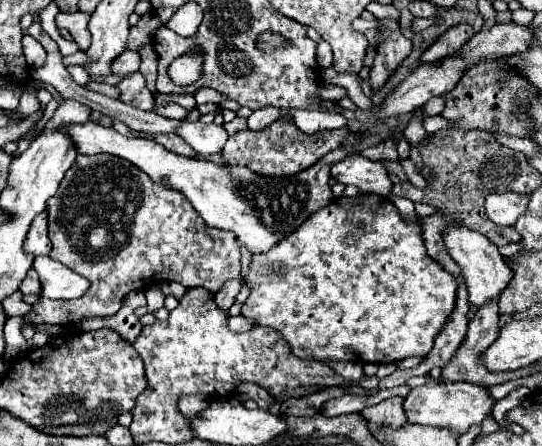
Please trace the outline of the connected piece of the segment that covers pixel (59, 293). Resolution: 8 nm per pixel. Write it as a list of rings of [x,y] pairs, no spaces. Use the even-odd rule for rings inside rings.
[[[38,256],[34,260],[34,270],[42,282],[42,296],[52,300],[74,300],[90,288],[90,282],[84,276],[54,262],[50,256]]]

